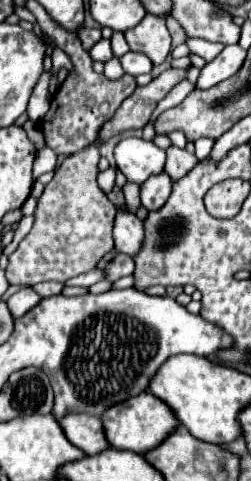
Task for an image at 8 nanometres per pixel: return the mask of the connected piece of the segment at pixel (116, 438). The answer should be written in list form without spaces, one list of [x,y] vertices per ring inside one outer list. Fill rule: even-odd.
[[[150,392],[138,394],[136,398],[128,398],[124,402],[118,402],[116,406],[110,406],[104,412],[104,418],[100,420],[106,432],[108,444],[112,448],[116,446],[118,450],[132,450],[140,454],[144,454],[146,450],[152,450],[152,446],[158,446],[166,438],[166,434],[170,434],[170,430],[178,426],[174,412]]]

